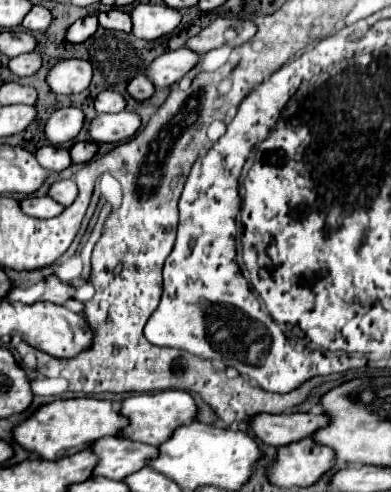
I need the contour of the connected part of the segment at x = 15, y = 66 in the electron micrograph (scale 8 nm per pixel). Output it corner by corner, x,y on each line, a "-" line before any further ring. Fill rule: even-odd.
28,52
28,54
20,54
20,56
12,58
8,66
16,76
32,76
40,70
42,58
38,52

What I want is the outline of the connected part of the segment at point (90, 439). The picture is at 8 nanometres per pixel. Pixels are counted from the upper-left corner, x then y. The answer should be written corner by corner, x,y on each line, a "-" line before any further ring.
72,398
72,400
56,400
38,408
28,420
20,422
14,428
14,440
26,450
38,454
46,460
56,460
62,456
70,456
74,452
82,452
86,446
92,446
96,440
104,436
120,436
126,428
126,418
112,408
110,400
96,398

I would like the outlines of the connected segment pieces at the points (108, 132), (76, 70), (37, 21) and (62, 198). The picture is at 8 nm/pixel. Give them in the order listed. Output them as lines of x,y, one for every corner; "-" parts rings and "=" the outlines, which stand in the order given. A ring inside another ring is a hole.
136,112
98,114
90,124
90,136
94,142
122,142
132,138
140,128
140,116
=
72,58
72,60
62,60
58,62
50,72
48,72
48,86
56,94
80,94
90,86
92,80
92,66
86,60
=
32,6
32,10
28,12
28,16
24,18
22,26
26,30
34,30
34,32
46,32
46,28
50,26
50,10
44,6
=
60,180
60,182
52,184
50,196
52,196
56,202
60,202
60,204
70,206
70,204
76,200
76,196
78,196
78,186
74,184
74,180

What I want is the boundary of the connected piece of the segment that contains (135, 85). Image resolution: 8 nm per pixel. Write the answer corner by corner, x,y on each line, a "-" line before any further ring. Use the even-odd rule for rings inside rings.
140,74
128,84
128,92
136,100
148,100
154,94
154,84
146,74

